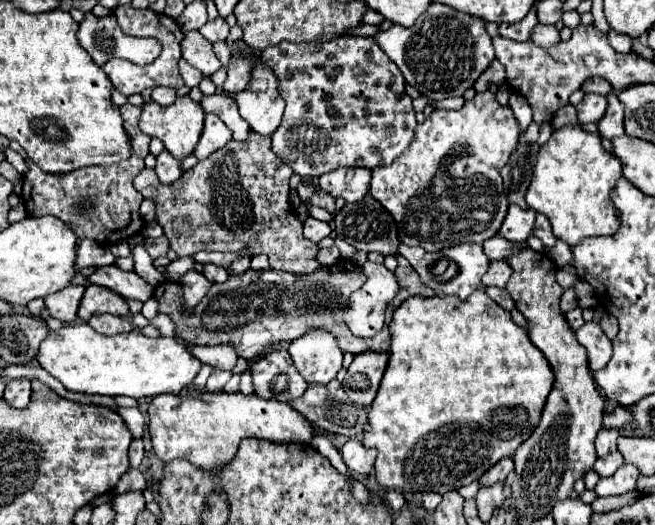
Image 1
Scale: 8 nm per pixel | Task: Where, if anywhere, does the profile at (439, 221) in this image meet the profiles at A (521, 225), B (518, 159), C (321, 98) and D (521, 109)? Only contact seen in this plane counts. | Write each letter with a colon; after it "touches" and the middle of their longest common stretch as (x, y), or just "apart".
A: touches (503, 219)
B: touches (502, 178)
C: touches (401, 153)
D: touches (515, 118)

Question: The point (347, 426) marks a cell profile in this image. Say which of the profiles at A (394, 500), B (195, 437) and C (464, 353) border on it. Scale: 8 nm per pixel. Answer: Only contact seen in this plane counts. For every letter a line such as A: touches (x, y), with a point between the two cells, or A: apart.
A: apart
B: touches (302, 415)
C: touches (367, 422)

